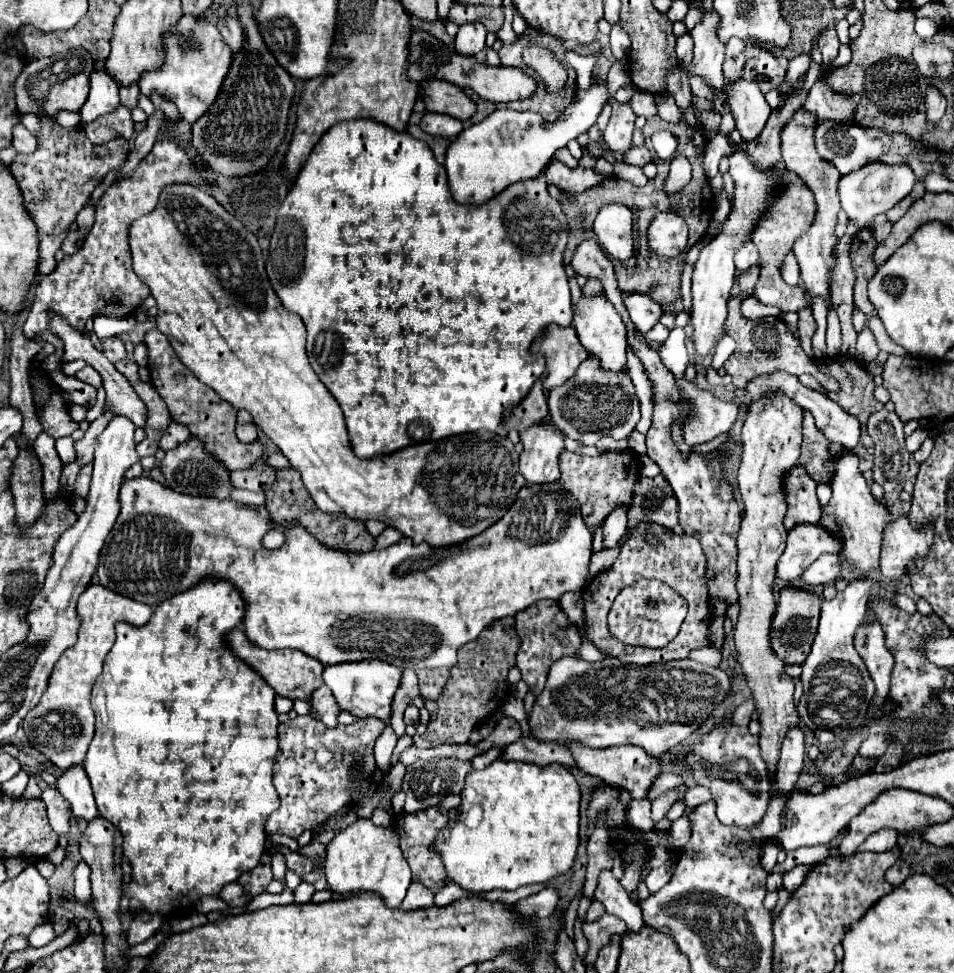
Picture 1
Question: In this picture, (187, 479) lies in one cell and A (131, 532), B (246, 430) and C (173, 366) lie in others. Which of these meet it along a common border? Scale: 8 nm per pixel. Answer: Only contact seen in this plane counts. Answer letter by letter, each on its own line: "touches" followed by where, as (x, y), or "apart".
A: touches (193, 495)
B: apart
C: touches (210, 453)

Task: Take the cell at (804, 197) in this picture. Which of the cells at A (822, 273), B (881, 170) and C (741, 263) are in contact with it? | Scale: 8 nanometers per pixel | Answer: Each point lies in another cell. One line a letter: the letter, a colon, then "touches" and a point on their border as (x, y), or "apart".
A: touches (813, 199)
B: apart
C: touches (756, 248)

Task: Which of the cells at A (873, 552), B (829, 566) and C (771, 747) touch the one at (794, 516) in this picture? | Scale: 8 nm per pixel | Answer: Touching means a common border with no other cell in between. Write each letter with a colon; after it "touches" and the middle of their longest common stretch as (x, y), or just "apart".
A: touches (821, 515)
B: apart
C: touches (786, 497)

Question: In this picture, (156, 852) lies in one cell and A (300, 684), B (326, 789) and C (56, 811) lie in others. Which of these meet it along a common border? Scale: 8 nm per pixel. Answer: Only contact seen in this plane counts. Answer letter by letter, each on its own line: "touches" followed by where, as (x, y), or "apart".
A: touches (252, 669)
B: touches (272, 779)
C: apart

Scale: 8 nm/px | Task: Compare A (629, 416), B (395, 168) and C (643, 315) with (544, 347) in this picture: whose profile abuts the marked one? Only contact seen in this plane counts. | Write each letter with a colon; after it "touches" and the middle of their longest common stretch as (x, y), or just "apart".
A: touches (570, 377)
B: touches (545, 330)
C: apart

